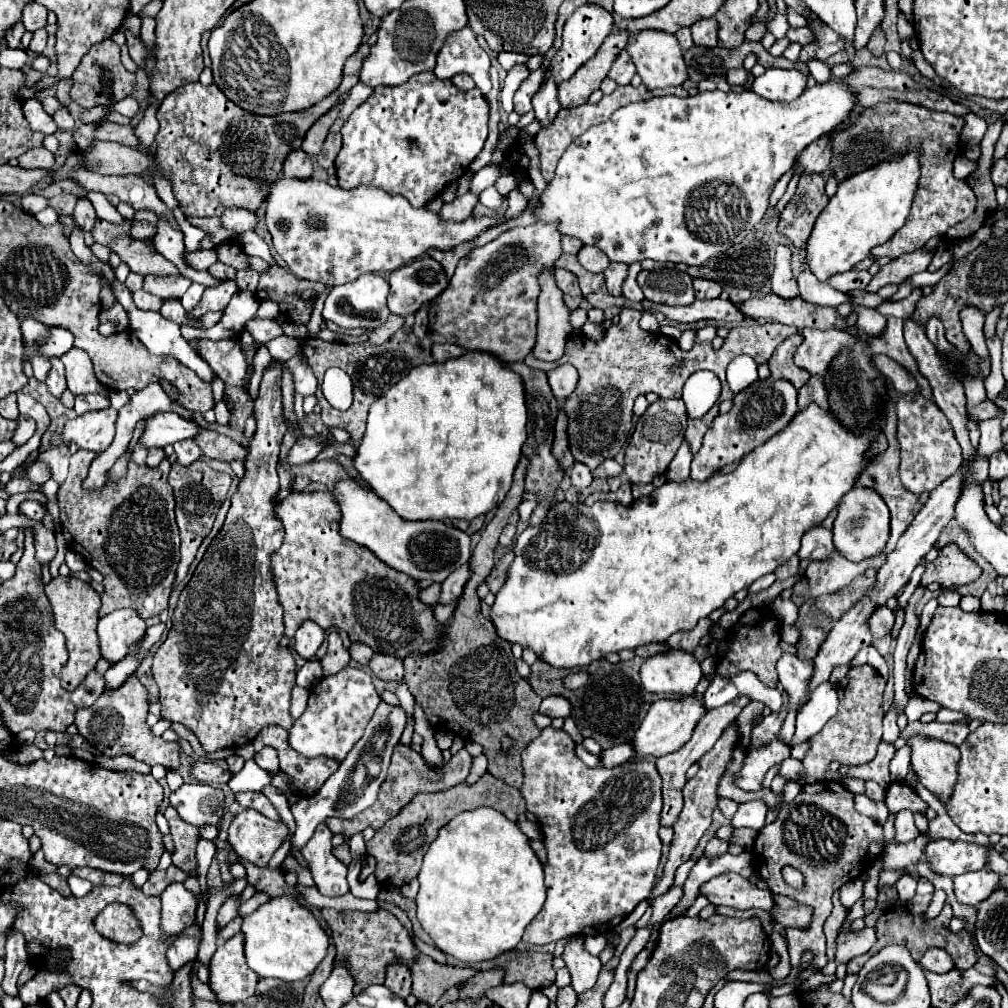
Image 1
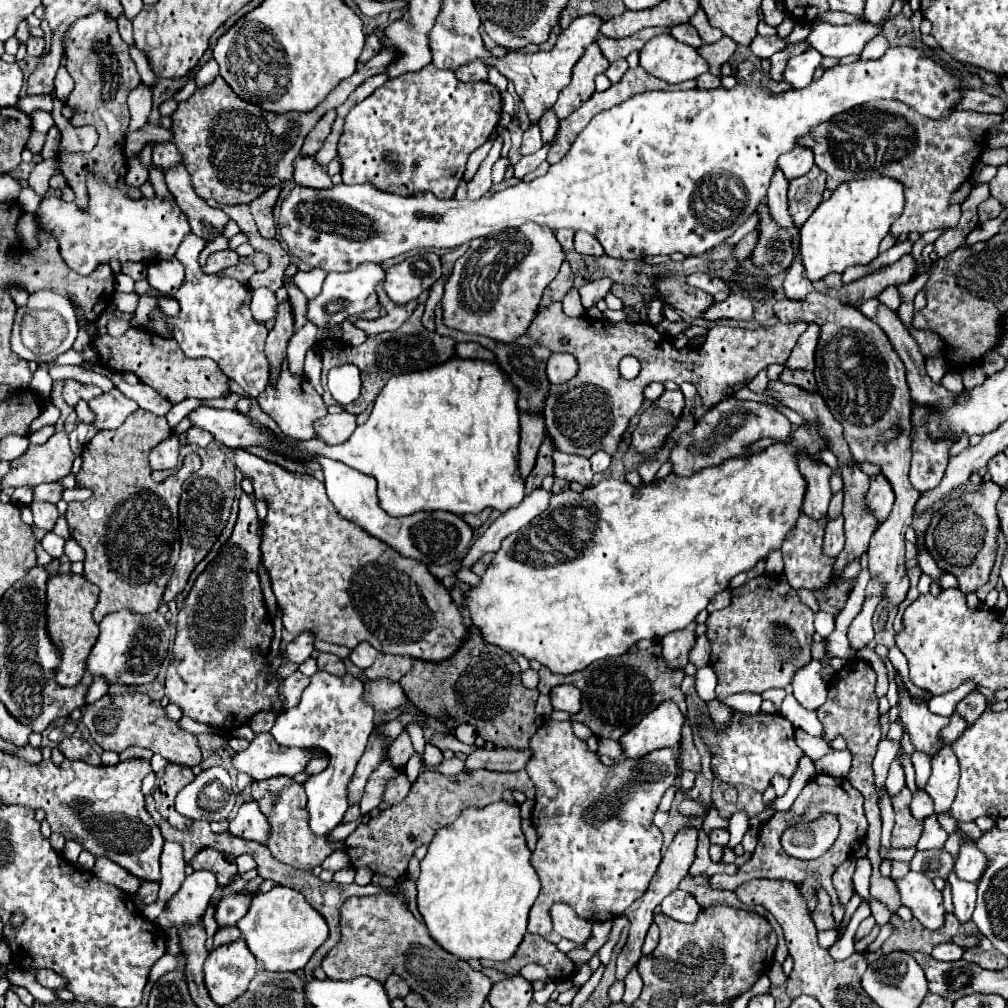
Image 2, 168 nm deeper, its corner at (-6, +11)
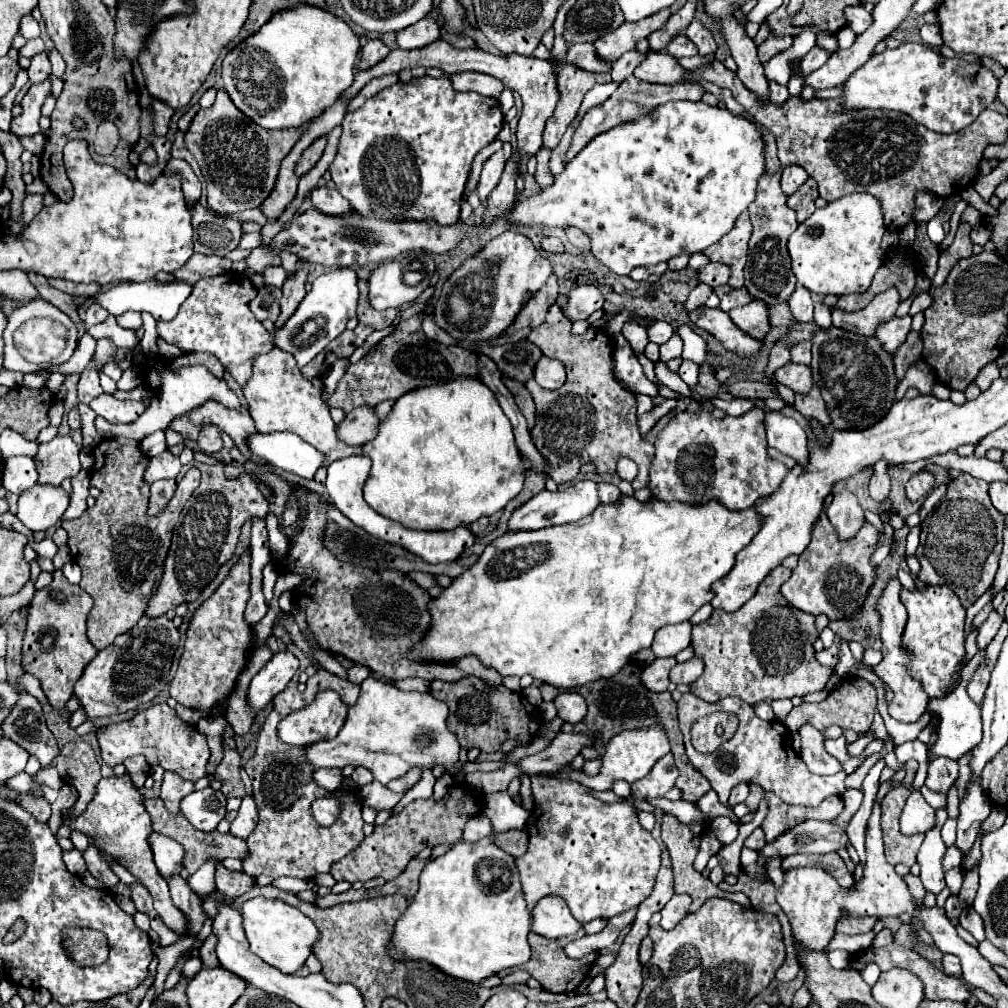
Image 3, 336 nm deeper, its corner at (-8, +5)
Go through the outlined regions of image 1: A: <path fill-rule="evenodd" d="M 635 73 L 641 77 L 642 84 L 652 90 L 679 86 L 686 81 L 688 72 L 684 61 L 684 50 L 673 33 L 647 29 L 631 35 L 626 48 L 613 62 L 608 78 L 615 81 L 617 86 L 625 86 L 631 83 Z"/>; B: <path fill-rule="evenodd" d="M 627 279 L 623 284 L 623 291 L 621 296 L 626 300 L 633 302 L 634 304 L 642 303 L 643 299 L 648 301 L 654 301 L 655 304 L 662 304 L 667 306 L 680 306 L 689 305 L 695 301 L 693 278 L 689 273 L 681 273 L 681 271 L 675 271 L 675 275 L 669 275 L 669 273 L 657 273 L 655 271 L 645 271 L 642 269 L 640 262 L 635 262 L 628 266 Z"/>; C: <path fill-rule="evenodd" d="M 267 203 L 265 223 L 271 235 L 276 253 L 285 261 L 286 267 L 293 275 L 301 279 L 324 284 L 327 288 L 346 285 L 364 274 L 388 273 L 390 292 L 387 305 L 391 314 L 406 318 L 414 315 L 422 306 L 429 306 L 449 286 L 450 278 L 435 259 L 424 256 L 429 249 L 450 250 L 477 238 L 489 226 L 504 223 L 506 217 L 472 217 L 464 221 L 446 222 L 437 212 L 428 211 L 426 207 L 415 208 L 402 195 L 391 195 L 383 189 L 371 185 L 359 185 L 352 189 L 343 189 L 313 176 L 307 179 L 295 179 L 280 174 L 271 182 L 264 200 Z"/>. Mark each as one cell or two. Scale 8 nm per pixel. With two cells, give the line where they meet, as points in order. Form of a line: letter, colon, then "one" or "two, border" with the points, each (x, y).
A: two, border (626, 48), (631, 60), (636, 72)
B: two, border (642, 269), (636, 275), (636, 282), (645, 298)
C: two, border (423, 256), (416, 257), (411, 262), (395, 268), (389, 274)

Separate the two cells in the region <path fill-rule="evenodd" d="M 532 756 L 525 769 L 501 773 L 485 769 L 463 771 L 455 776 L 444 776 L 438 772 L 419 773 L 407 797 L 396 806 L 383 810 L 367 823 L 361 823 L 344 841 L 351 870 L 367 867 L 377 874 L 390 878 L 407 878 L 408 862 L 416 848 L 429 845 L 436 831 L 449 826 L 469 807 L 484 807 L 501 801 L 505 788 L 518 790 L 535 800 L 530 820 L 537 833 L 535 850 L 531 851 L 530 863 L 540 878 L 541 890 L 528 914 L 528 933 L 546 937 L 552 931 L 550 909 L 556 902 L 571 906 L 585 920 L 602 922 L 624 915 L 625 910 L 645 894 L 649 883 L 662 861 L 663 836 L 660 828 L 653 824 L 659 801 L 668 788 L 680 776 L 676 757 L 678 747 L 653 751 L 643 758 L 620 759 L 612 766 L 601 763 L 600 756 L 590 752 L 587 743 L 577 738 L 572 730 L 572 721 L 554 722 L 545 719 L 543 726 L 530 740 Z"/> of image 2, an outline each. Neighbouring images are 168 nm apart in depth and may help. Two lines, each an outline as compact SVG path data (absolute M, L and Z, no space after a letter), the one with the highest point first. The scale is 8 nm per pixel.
M545 719L543 726L537 730L533 739L530 740L530 750L532 751L532 756L526 764L525 771L527 771L536 791L536 796L534 797L535 806L533 806L530 820L537 833L536 847L535 850L531 851L530 863L532 863L533 869L535 869L537 876L540 878L541 890L536 902L533 904L532 910L528 914L528 933L546 937L552 931L550 909L556 902L563 902L571 906L579 917L585 918L591 923L594 921L614 920L621 917L621 915L624 915L625 910L649 889L649 883L651 883L653 876L657 873L658 866L662 861L663 836L660 828L653 824L653 818L658 811L659 801L680 776L681 771L676 761L678 747L656 750L638 759L622 758L612 766L605 766L605 764L601 763L600 756L595 752L590 752L587 748L587 743L575 736L572 730L572 721L554 722L553 720Z
M485 769L463 771L455 776L444 776L438 772L419 773L407 797L396 806L383 810L367 823L361 823L344 841L351 870L367 867L377 874L390 878L407 878L408 862L416 848L429 845L436 836L436 831L449 826L469 807L484 807L495 801L501 801L505 788L518 790L532 799L536 796L535 787L525 769L501 773Z

